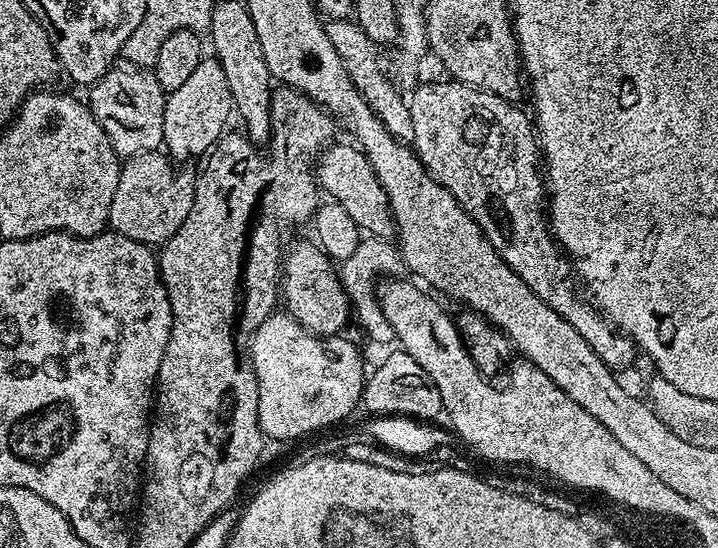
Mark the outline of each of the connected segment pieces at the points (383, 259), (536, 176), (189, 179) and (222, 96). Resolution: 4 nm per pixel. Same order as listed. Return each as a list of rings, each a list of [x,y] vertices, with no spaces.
[[[371,234],[361,237],[357,250],[340,266],[340,277],[344,292],[347,293],[352,312],[367,336],[376,344],[388,344],[395,341],[393,327],[387,322],[380,306],[378,295],[379,278],[400,278],[407,273],[404,260],[397,247],[385,237]]]
[[[443,78],[444,80],[436,80],[433,84],[420,84],[416,88],[416,93],[410,96],[410,116],[414,118],[414,151],[419,156],[420,161],[424,163],[424,168],[429,174],[436,179],[446,190],[450,190],[450,194],[454,194],[454,198],[464,207],[466,214],[470,214],[470,218],[474,218],[474,222],[478,222],[478,226],[482,230],[482,234],[486,234],[486,238],[490,242],[490,246],[494,246],[494,250],[504,259],[504,264],[510,266],[510,270],[514,270],[514,274],[518,274],[518,278],[522,278],[522,282],[526,282],[526,286],[530,286],[530,290],[534,290],[534,294],[538,294],[538,298],[542,298],[542,302],[546,302],[553,308],[562,318],[566,318],[566,322],[570,322],[570,326],[574,326],[574,330],[578,330],[578,334],[582,334],[582,338],[586,338],[586,342],[590,342],[590,346],[594,350],[594,354],[598,354],[602,358],[602,362],[606,362],[606,366],[613,370],[621,370],[620,368],[628,368],[635,362],[638,357],[638,349],[633,344],[629,336],[625,336],[623,332],[613,328],[612,324],[603,316],[583,295],[582,297],[576,293],[576,284],[578,288],[578,280],[574,275],[574,265],[567,255],[562,251],[556,242],[556,237],[550,231],[550,220],[546,215],[546,176],[542,171],[542,149],[538,139],[538,133],[534,127],[533,121],[511,100],[503,100],[498,94],[487,92],[481,88],[475,88],[469,84],[463,84],[451,78]]]
[[[160,150],[127,157],[120,165],[114,202],[110,202],[108,228],[139,244],[163,246],[182,222],[186,222],[186,214],[190,214],[190,206],[194,206],[196,197],[194,176],[176,172],[175,167],[177,165]]]
[[[202,58],[194,74],[190,74],[183,86],[167,93],[162,118],[163,147],[175,161],[203,157],[216,147],[216,141],[225,135],[228,119],[233,119],[234,109],[226,74],[214,58]]]

